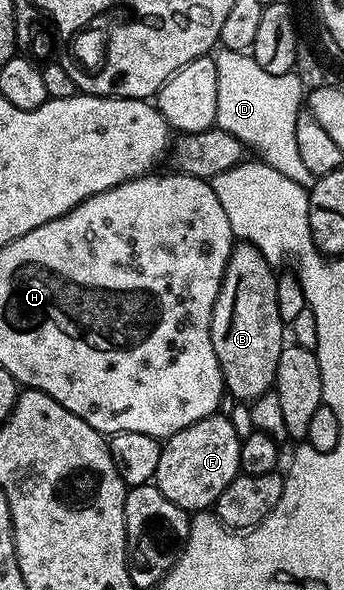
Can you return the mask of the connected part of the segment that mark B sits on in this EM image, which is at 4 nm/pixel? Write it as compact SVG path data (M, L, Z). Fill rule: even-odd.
M235 242L232 253L224 269L224 281L220 285L220 293L216 297L216 305L212 309L212 349L216 349L216 361L222 370L222 382L225 390L234 399L253 401L259 399L275 386L277 362L284 346L282 330L284 324L280 317L280 309L276 309L276 285L278 275L275 268L265 259L251 243Z

